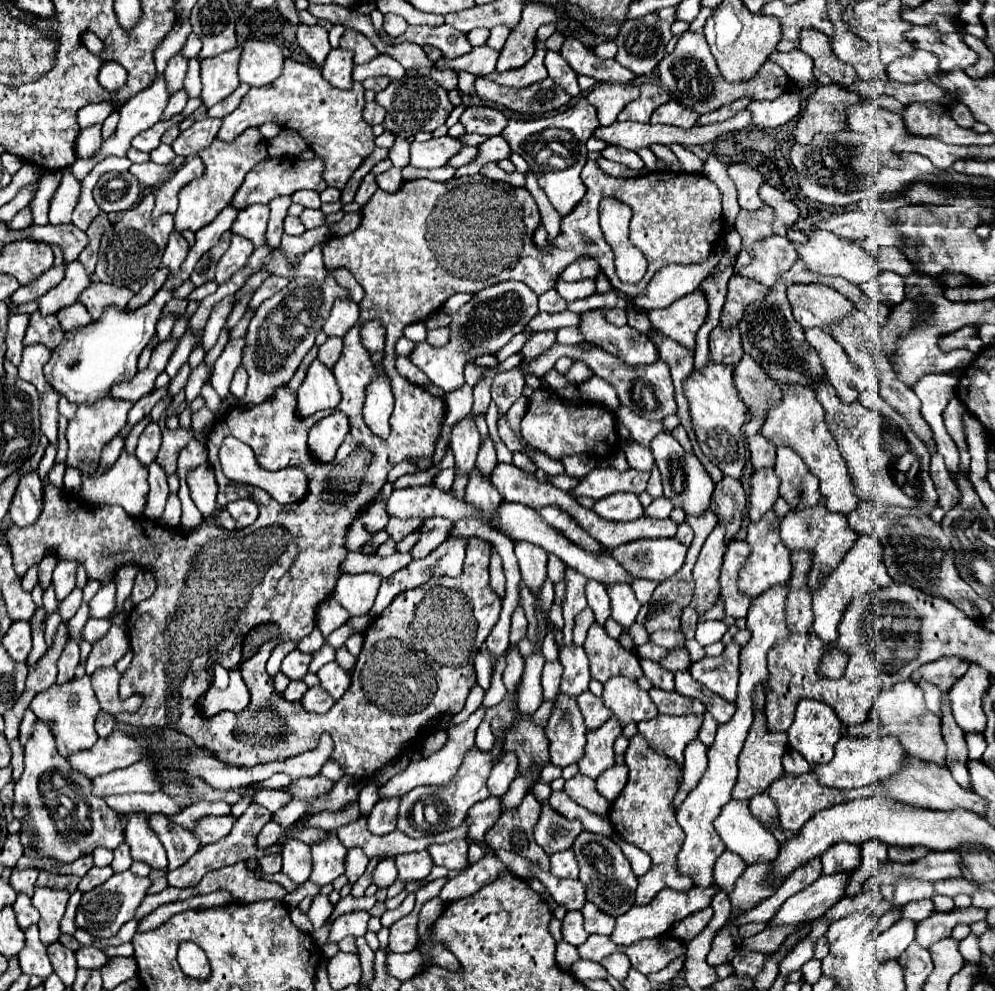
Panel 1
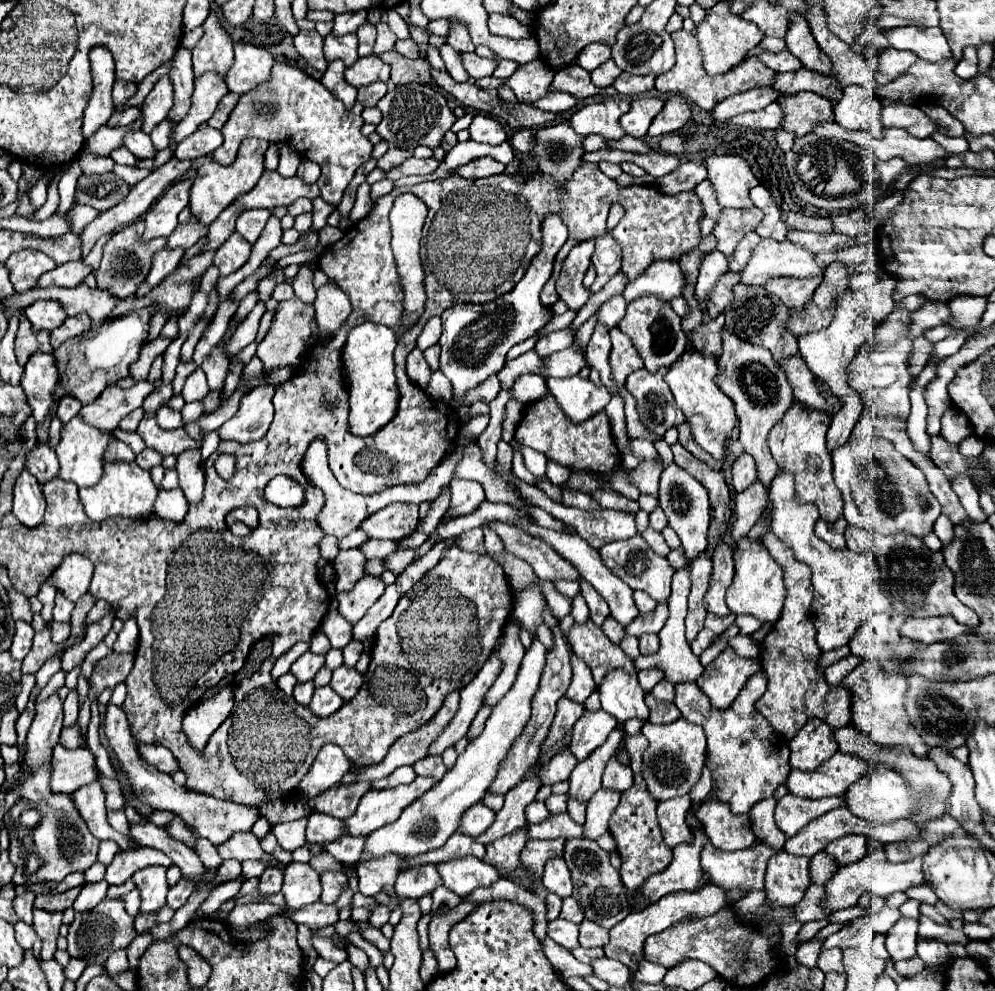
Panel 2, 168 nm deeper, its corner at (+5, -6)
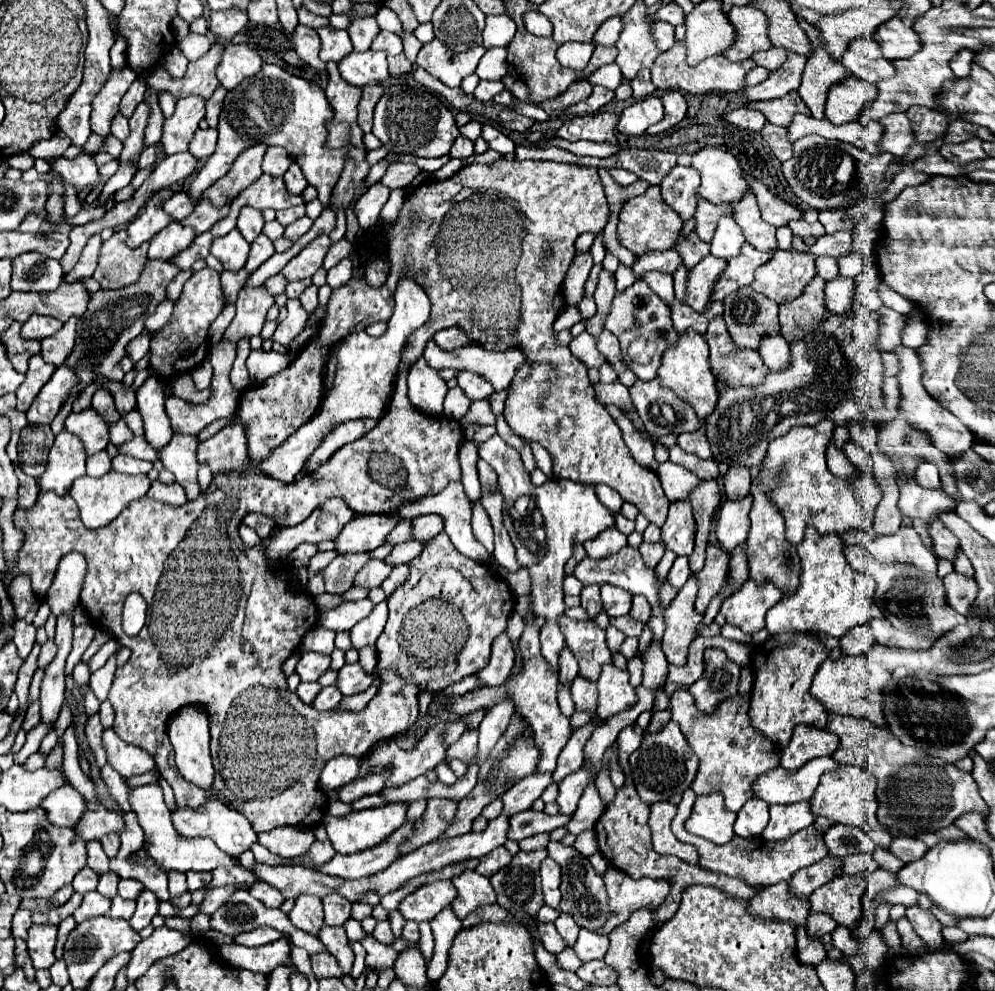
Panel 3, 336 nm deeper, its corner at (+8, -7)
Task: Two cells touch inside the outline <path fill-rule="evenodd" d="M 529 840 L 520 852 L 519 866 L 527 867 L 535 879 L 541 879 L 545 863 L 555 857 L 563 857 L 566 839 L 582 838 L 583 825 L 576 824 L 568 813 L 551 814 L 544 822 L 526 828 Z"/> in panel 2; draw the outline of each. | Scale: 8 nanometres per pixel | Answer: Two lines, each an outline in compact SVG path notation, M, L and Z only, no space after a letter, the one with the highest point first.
M568 813L551 814L544 822L526 828L529 839L553 840L554 838L582 838L583 825L576 824Z
M554 838L553 840L529 839L524 845L523 852L520 852L519 866L527 867L535 879L541 879L547 860L563 857L565 843L565 838Z

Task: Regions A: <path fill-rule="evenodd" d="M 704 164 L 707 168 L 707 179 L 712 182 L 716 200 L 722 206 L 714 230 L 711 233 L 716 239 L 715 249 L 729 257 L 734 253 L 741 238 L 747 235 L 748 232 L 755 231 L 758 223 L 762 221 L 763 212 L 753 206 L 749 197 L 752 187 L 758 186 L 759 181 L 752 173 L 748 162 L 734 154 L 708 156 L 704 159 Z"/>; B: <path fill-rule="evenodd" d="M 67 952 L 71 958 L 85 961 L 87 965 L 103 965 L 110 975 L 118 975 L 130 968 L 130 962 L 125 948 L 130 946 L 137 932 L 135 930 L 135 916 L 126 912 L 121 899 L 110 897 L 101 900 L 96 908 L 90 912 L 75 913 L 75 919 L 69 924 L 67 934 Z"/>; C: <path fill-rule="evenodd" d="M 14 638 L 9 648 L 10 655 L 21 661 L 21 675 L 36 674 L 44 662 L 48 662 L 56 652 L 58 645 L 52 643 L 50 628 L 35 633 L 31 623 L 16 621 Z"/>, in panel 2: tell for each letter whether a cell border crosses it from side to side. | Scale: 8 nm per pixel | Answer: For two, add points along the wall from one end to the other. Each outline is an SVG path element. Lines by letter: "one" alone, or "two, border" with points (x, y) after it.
A: two, border (752, 204), (747, 208), (722, 207)
B: two, border (124, 949), (116, 949), (105, 960), (104, 965)
C: two, border (35, 633), (30, 647), (23, 661)

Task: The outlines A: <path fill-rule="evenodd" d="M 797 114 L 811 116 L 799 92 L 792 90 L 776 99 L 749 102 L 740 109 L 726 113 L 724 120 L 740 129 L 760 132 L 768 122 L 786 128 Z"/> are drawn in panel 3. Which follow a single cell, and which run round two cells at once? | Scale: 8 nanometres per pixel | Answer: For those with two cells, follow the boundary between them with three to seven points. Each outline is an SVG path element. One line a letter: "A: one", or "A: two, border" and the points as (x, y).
A: two, border (745, 106), (757, 109), (768, 121)

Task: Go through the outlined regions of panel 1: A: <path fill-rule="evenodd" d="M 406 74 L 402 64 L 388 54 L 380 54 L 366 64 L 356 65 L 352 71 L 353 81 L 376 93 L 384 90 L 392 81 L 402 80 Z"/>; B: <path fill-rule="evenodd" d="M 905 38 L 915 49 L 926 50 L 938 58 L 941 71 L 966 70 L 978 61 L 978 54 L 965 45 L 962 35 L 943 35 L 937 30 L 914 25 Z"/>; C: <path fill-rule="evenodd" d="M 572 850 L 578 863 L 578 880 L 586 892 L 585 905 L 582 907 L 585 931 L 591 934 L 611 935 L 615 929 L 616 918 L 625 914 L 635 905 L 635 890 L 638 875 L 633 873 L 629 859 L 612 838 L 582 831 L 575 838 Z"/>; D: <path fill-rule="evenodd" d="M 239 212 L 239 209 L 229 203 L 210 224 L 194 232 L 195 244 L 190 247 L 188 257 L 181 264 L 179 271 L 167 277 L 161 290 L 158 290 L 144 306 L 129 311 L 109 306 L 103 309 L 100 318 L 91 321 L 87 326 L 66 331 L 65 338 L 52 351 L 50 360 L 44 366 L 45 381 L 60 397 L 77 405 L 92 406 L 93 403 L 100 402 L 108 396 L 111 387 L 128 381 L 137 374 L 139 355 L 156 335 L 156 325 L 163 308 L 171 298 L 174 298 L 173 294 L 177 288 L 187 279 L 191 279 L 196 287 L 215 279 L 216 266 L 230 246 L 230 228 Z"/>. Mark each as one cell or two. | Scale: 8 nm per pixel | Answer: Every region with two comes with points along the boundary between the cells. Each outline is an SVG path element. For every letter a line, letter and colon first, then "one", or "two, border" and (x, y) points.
A: two, border (391, 81), (387, 76), (372, 76), (367, 77), (362, 83)
B: one
C: two, border (586, 901), (590, 900), (599, 909), (615, 918)
D: two, border (229, 230), (227, 229), (218, 241), (196, 262), (190, 273), (190, 278)

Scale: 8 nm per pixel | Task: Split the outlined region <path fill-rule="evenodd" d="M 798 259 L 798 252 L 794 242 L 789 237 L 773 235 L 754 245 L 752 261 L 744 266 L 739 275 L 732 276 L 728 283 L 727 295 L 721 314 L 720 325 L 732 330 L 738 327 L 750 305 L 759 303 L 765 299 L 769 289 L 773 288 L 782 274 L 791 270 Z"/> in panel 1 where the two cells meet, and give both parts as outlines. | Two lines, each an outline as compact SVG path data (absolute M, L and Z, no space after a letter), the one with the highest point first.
M773 235L754 245L752 261L741 269L739 275L771 289L782 274L791 270L797 259L794 242L789 237Z
M741 275L732 276L721 314L720 325L732 330L738 327L750 305L765 299L769 289L760 282Z

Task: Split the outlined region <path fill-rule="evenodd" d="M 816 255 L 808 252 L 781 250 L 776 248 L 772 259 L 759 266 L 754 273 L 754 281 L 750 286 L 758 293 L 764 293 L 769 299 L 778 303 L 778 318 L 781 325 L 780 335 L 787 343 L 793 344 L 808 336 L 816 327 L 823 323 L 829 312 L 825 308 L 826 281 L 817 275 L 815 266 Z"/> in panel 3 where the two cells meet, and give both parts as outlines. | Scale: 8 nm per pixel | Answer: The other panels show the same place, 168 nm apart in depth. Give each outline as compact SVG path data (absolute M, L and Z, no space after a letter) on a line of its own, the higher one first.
M776 248L772 259L757 268L750 287L778 305L793 301L817 276L815 258L816 255L808 252Z
M817 275L800 297L778 305L780 335L787 343L793 344L808 336L826 319L829 310L825 308L825 284L825 279Z

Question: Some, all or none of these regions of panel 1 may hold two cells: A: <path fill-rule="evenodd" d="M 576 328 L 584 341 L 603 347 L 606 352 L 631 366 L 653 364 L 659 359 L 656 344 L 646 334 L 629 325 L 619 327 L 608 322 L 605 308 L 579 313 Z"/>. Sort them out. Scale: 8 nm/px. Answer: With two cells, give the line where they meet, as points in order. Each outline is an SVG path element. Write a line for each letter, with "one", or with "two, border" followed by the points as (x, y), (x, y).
A: one

